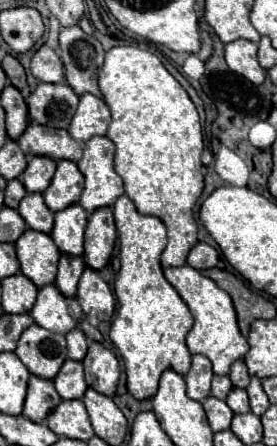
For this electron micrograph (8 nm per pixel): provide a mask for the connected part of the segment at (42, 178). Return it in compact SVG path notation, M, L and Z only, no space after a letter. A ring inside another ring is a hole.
M35 155L29 159L29 163L27 163L27 167L19 179L23 181L27 191L43 193L47 189L47 185L51 183L55 167L57 167L55 159L45 157L45 155Z

